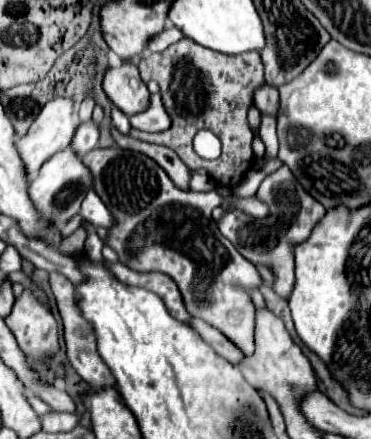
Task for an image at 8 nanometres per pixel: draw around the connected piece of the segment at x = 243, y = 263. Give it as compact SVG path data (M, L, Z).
M97 148L83 156L83 164L91 170L93 190L99 194L99 198L103 198L103 204L111 210L111 214L115 214L115 226L107 230L105 244L117 252L119 262L135 272L163 272L171 276L183 296L183 304L191 318L205 320L207 324L223 332L231 342L235 342L235 346L243 350L243 356L251 356L255 350L255 306L247 294L247 288L257 288L261 284L261 276L257 268L251 262L247 262L241 254L237 254L233 244L223 234L219 234L217 222L211 218L211 212L213 208L226 202L229 207L250 217L263 219L270 213L269 208L257 196L239 198L231 193L228 197L223 197L215 190L181 190L173 184L173 180L155 160L141 152L131 152L123 148Z

